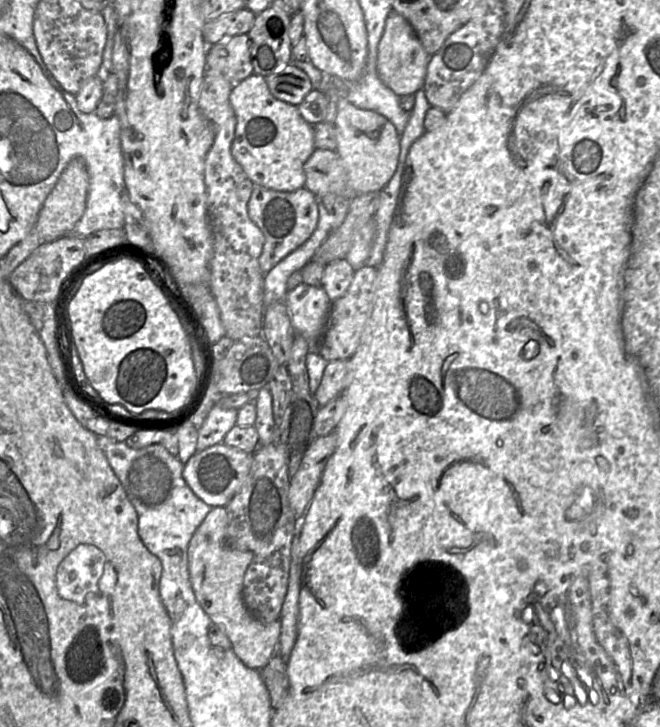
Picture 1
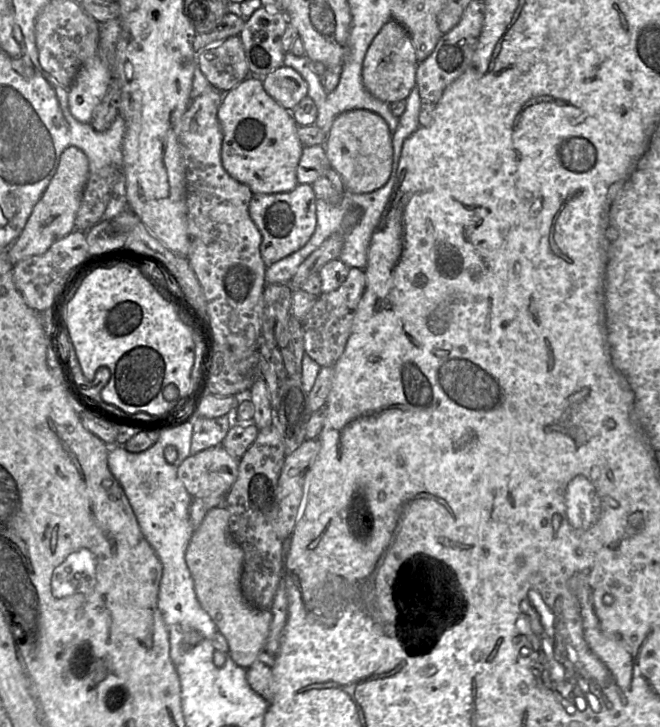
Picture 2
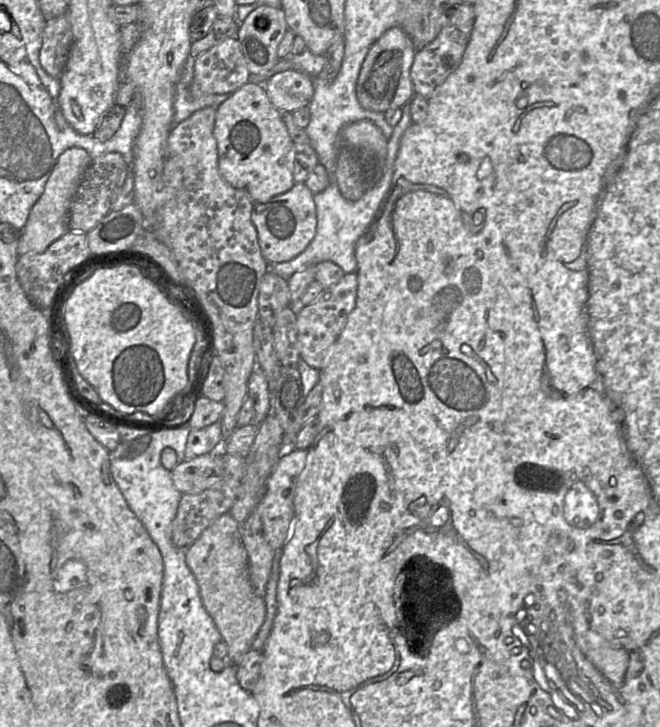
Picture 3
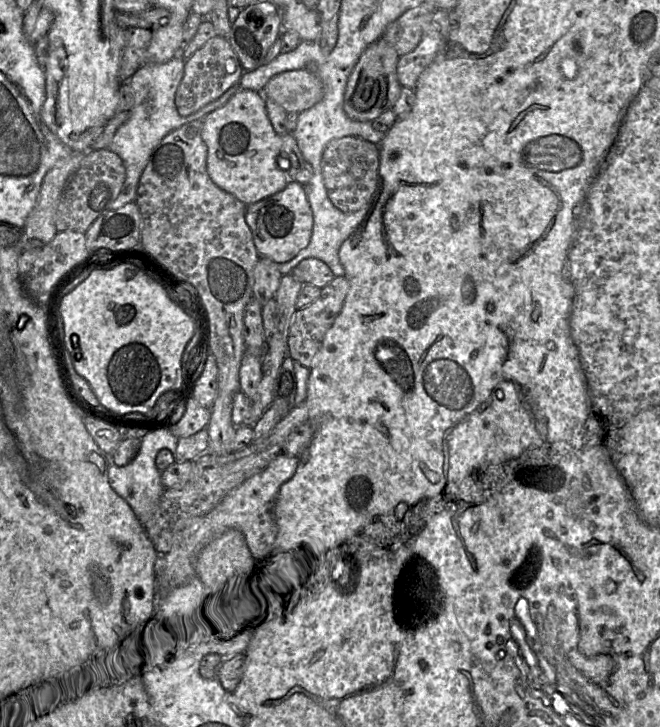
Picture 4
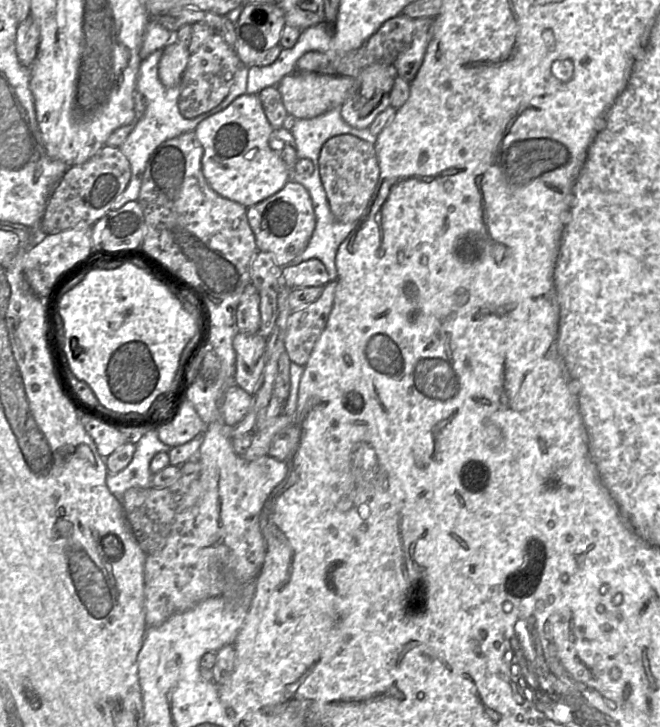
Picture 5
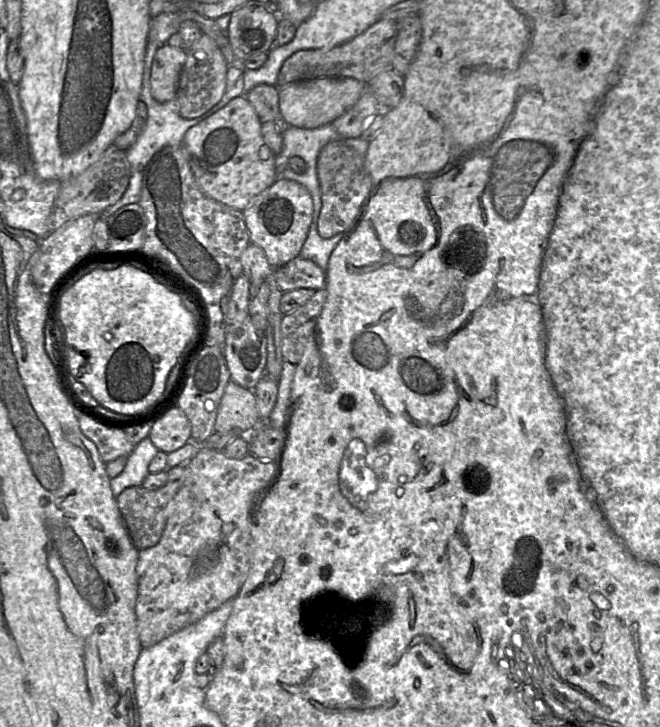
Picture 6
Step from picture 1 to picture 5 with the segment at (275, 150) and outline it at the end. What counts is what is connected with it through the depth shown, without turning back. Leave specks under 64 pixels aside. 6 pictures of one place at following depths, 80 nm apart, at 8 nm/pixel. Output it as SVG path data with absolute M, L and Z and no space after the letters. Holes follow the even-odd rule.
M243 94L224 110L197 125L194 133L203 148L202 173L220 196L249 208L281 190L289 181L290 170L270 147L274 129L256 94Z

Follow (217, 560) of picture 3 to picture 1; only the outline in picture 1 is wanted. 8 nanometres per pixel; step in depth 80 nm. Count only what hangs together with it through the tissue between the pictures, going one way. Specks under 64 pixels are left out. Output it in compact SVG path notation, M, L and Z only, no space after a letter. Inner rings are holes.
M212 507L203 522L194 532L188 545L188 570L195 596L211 621L219 625L228 636L231 647L237 657L248 668L261 670L276 654L280 638L280 621L263 623L247 608L243 596L243 580L246 569L252 559L250 552L232 547L227 541L227 512L225 507Z

